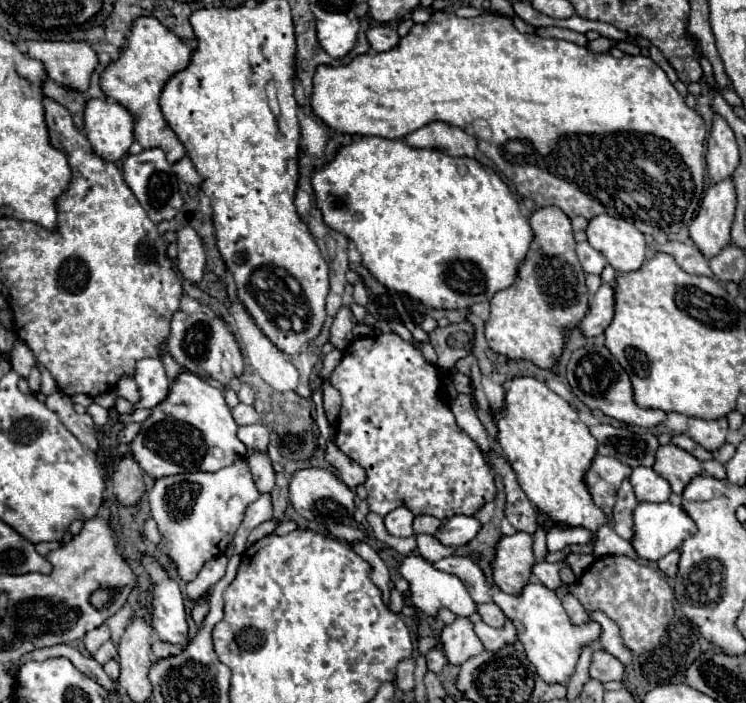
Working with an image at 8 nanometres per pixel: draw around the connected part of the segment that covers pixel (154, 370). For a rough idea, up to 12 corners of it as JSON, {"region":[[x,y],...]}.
{"region":[[141,359],[135,383],[137,409],[155,407],[169,395],[161,359]]}

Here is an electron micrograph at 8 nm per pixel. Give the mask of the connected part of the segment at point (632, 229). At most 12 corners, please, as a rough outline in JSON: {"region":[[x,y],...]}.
{"region":[[609,215],[587,227],[591,247],[617,273],[647,259],[645,235]]}

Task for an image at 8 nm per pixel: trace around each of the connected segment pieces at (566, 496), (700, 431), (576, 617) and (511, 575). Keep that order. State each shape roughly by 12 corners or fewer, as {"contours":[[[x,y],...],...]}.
{"contours":[[[515,377],[493,417],[537,511],[609,523],[585,473],[597,441],[563,397]],[[689,419],[689,437],[717,451],[727,437],[727,419]],[[563,595],[563,607],[573,623],[589,621],[583,605],[571,595]],[[515,533],[497,543],[495,583],[519,595],[535,565],[533,537]]]}

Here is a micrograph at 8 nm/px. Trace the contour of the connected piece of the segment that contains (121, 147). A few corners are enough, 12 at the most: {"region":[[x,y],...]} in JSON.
{"region":[[87,99],[83,127],[97,155],[125,157],[133,117],[109,99]]}

